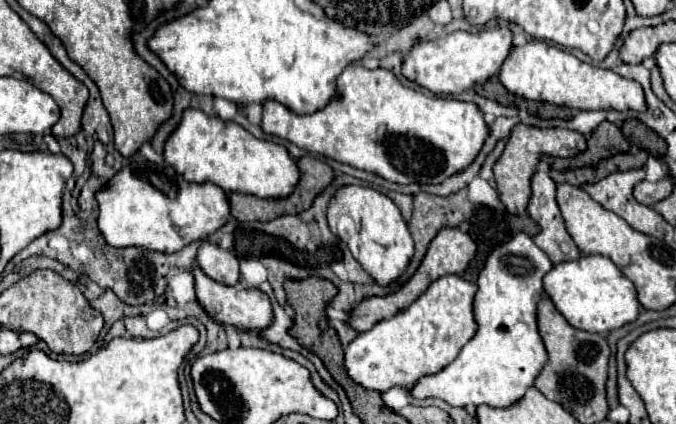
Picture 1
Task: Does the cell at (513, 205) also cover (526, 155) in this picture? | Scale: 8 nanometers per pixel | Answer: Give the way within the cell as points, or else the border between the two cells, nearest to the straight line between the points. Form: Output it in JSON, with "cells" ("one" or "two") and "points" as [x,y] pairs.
{"cells":"one","points":[[513,180]]}

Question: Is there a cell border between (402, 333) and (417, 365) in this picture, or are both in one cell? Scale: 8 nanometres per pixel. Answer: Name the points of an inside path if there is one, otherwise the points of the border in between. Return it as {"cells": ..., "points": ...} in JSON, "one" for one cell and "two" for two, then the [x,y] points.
{"cells":"one","points":[[408,350]]}

